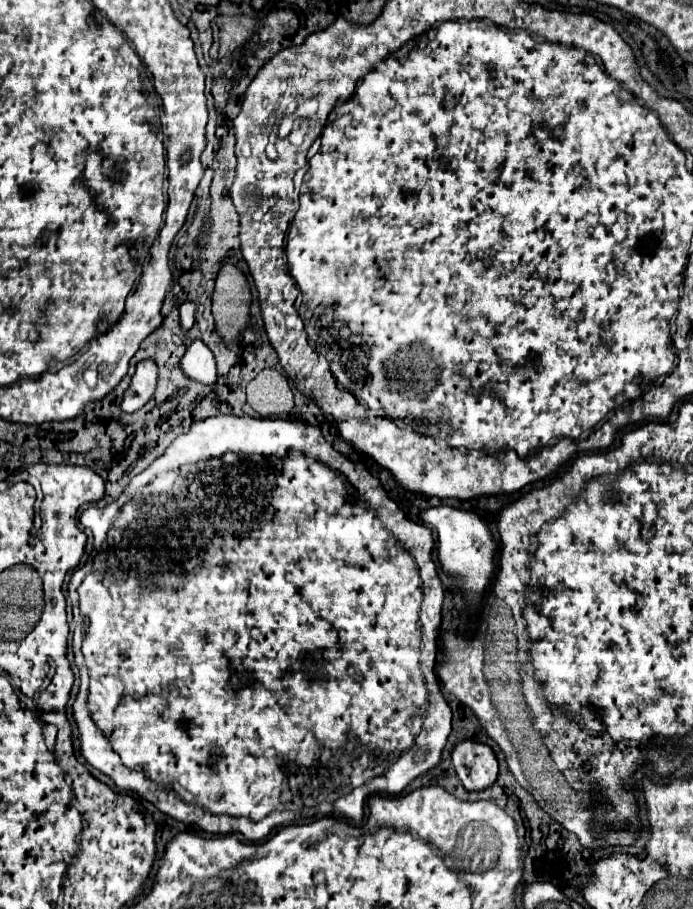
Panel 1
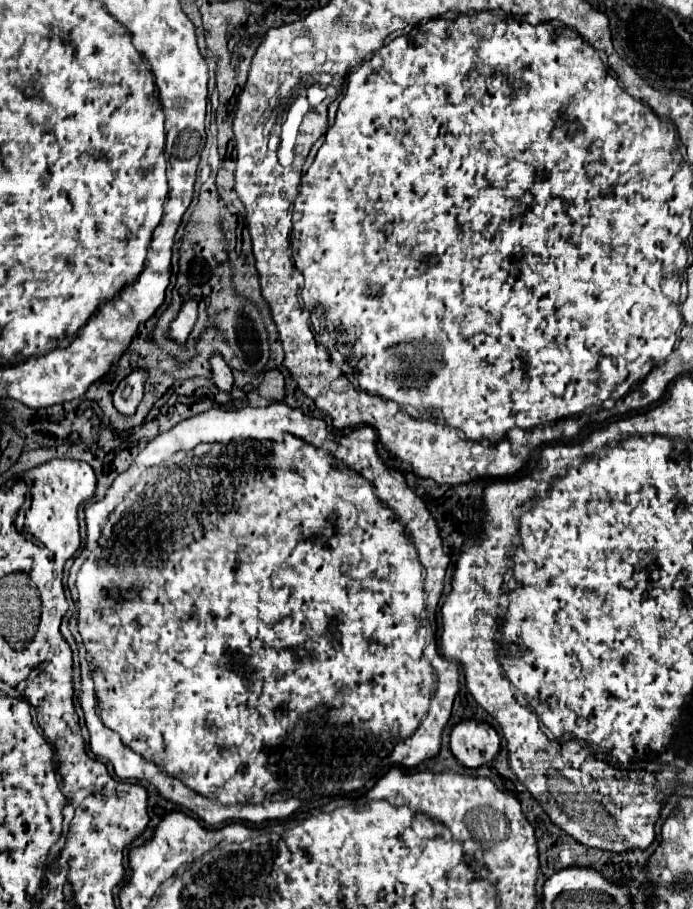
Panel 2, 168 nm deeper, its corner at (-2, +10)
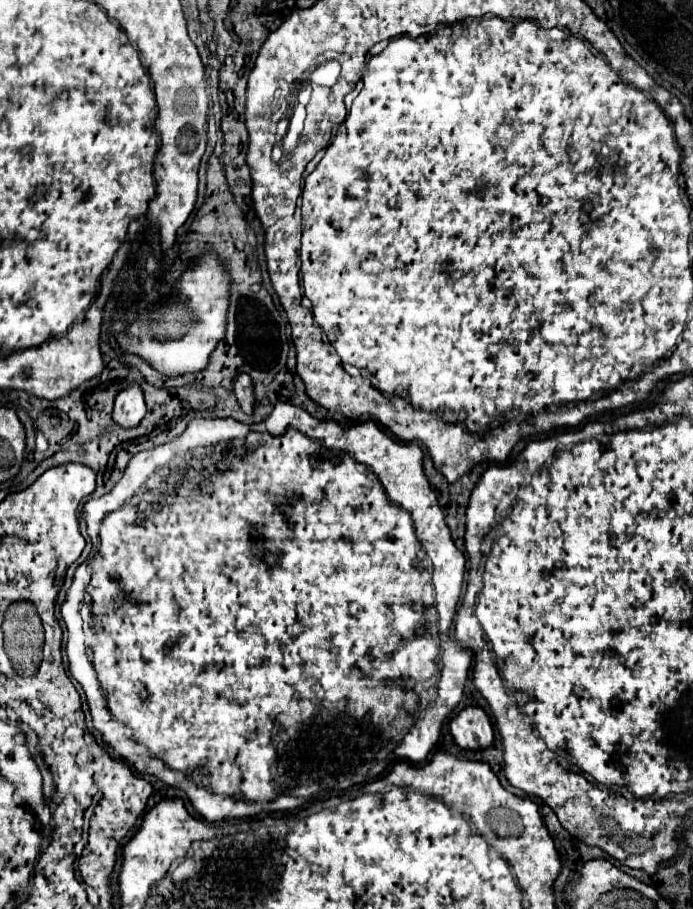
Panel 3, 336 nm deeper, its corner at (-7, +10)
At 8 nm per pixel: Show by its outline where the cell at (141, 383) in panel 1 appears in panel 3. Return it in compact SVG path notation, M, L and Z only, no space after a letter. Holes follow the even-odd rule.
M133 384L117 394L111 416L113 416L113 422L119 424L121 428L139 426L139 422L145 416L145 400L143 400L143 392L137 384Z

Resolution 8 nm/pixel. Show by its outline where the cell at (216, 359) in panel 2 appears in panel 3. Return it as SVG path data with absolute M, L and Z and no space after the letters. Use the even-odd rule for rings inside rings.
M241 374L239 378L235 378L235 384L233 384L233 390L235 390L235 396L243 408L245 414L253 414L253 404L255 404L255 394L253 394L253 380L249 374Z

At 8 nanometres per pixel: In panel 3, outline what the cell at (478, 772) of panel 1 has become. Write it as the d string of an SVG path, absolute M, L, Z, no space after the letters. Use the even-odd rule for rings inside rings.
M479 706L463 708L457 716L453 716L451 734L455 742L465 750L487 748L493 742L491 720Z

